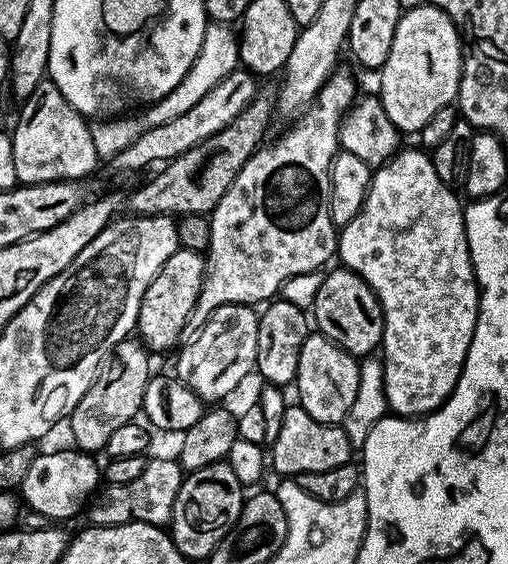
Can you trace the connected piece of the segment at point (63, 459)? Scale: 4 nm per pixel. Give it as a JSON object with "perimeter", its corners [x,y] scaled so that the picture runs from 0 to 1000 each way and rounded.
{"perimeter":[[[142,796],[108,805],[75,803],[37,867],[51,899],[104,926],[128,926],[169,899],[199,855],[199,830],[177,803]]]}

